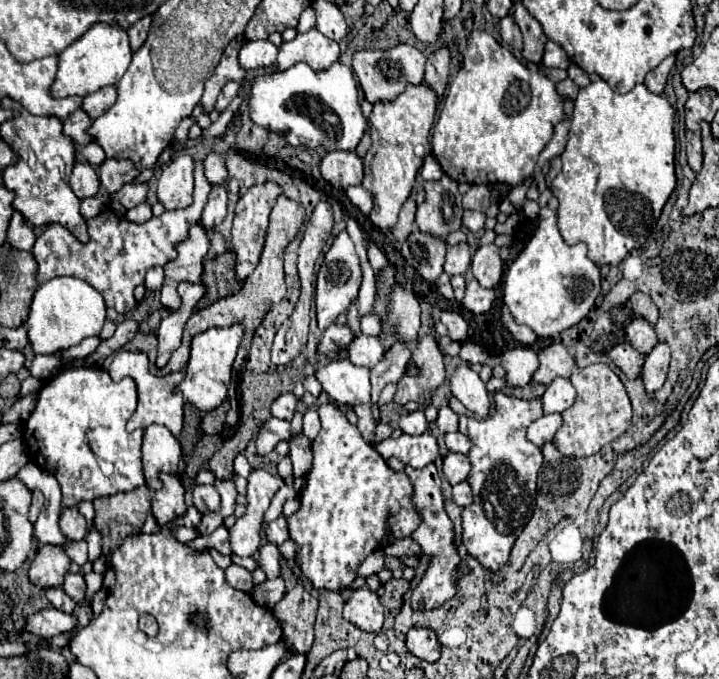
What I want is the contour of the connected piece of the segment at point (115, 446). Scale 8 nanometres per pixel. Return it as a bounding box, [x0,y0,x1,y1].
[25,367,145,507]

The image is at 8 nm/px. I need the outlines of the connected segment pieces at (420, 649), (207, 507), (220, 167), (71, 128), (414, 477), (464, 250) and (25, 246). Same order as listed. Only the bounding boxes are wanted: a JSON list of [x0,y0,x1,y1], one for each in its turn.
[[405,627,439,663],[193,485,221,513],[205,153,227,185],[63,109,93,145],[405,465,459,611],[445,243,471,275],[7,211,35,251]]

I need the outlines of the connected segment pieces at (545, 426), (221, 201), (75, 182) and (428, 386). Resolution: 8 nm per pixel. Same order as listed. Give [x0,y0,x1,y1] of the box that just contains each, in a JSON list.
[[527,413,563,447],[199,187,227,229],[71,163,99,199],[395,337,445,405]]

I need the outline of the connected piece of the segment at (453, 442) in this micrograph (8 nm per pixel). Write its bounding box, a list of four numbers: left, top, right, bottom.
[445,431,471,453]

